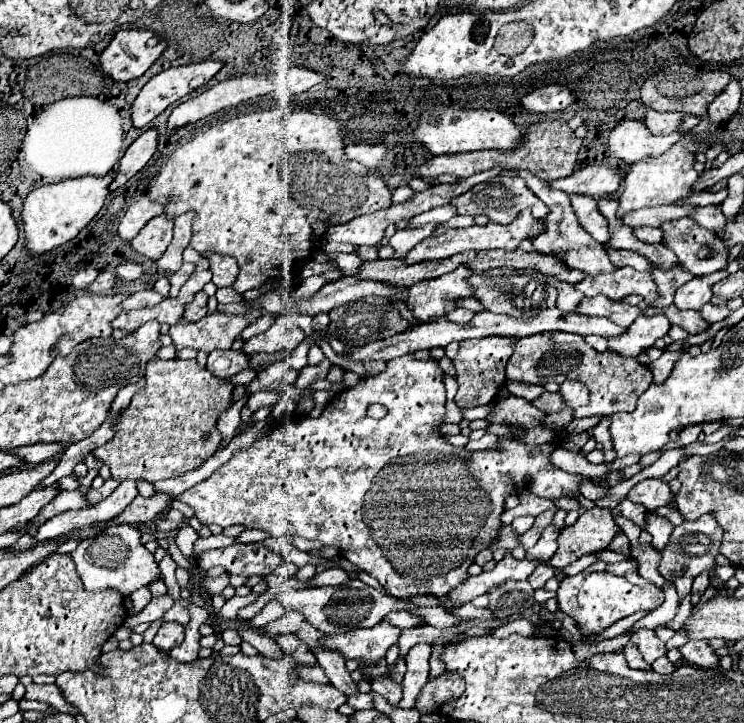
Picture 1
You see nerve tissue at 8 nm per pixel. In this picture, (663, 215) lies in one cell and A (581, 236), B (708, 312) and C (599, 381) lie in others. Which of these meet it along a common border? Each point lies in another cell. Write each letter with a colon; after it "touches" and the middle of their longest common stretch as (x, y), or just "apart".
A: apart
B: apart
C: apart

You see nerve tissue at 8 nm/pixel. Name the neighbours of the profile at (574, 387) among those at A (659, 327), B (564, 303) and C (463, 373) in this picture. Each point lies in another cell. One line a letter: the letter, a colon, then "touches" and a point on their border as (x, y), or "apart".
A: apart
B: apart
C: apart

